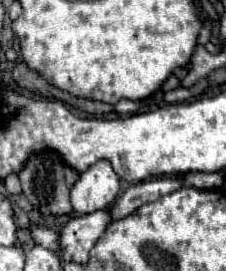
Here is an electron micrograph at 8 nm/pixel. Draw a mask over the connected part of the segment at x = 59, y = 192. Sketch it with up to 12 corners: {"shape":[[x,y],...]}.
{"shape":[[58,152],[30,156],[18,172],[42,214],[70,214],[78,172]]}

